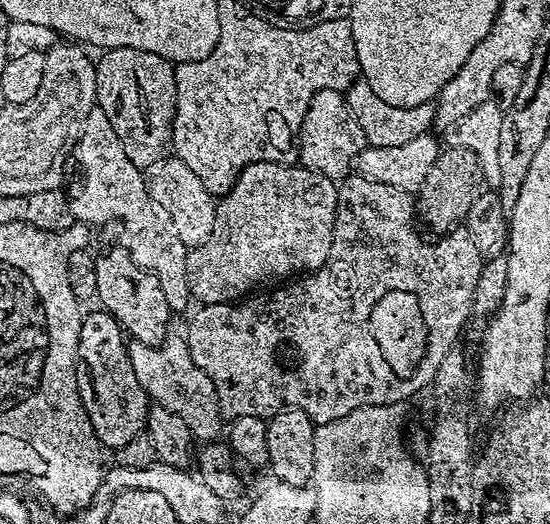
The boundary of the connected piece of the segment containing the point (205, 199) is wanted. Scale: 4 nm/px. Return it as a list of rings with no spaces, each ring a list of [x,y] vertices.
[[[170,155],[148,174],[147,184],[149,197],[167,218],[168,228],[173,230],[174,235],[187,247],[202,245],[215,227],[217,201],[214,194],[203,187],[199,175],[195,175],[195,171],[191,171],[191,167],[187,167],[187,163],[180,161],[176,155]]]

